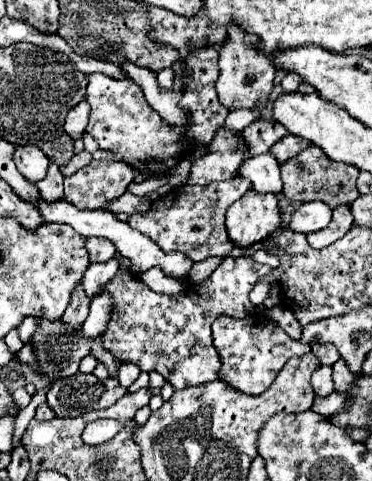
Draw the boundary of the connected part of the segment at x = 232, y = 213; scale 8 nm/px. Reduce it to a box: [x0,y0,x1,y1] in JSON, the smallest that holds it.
[226,191,280,249]

